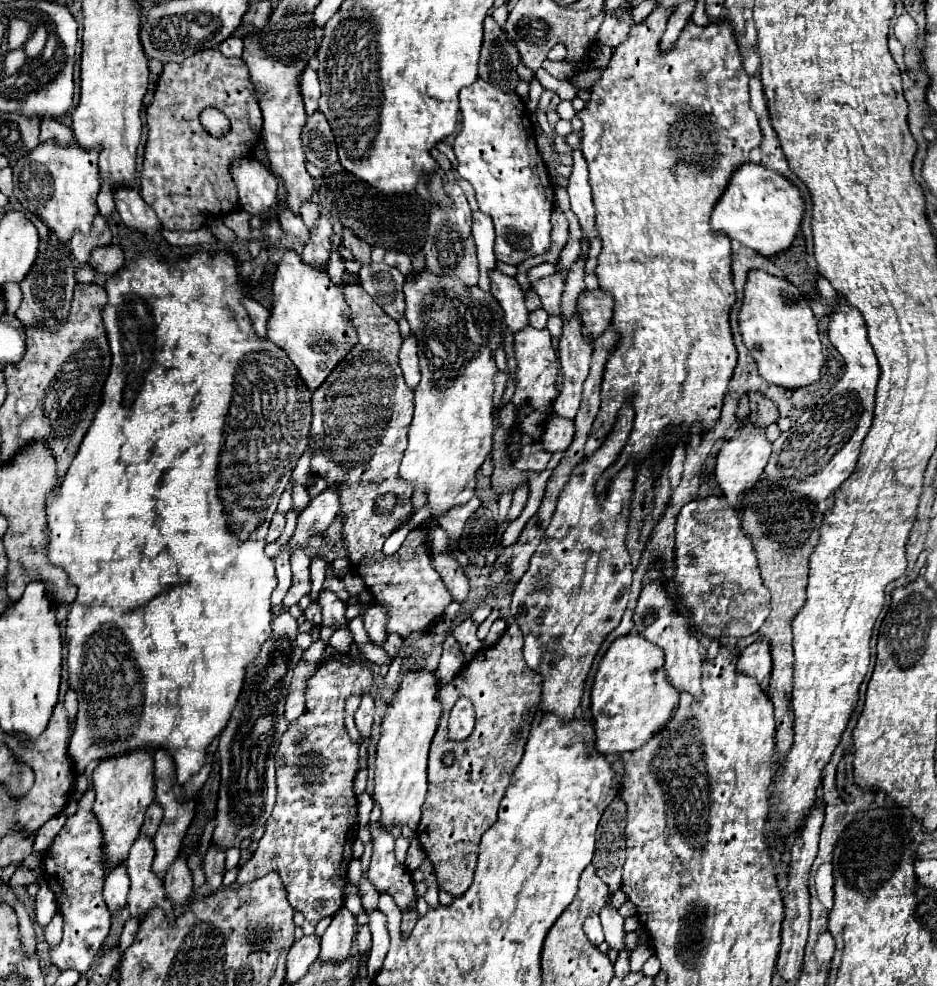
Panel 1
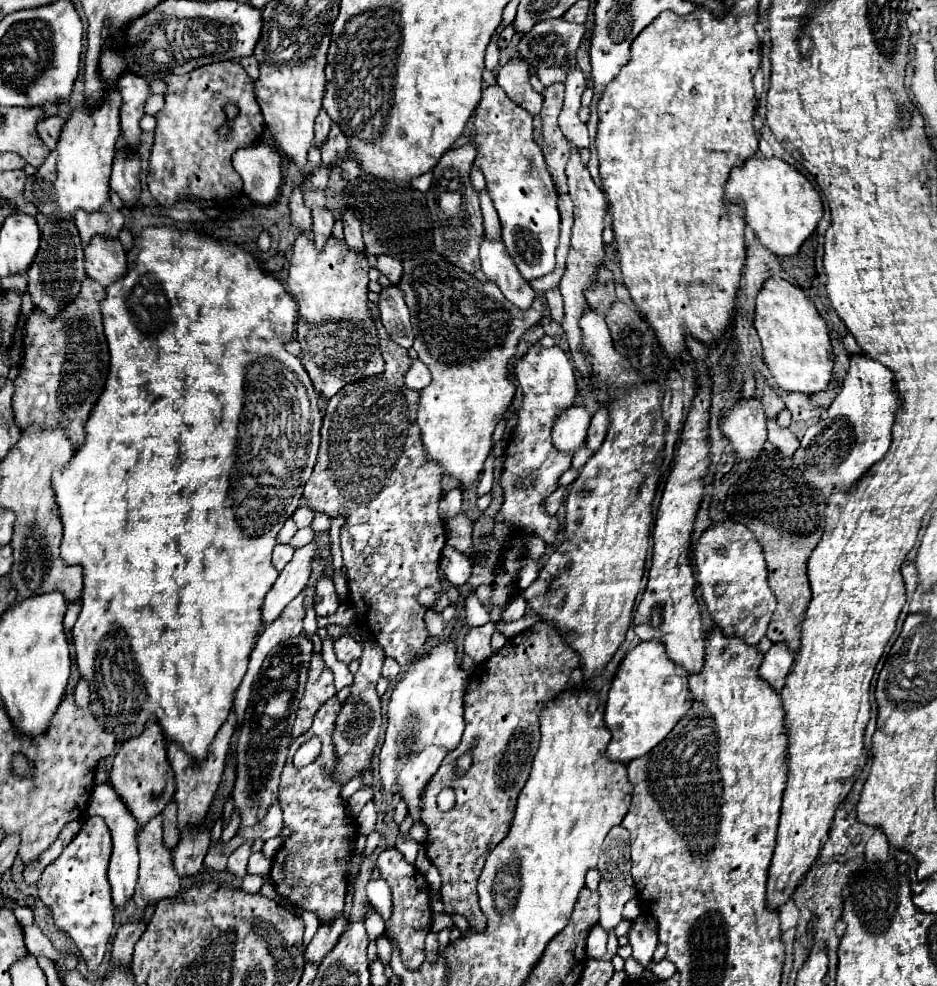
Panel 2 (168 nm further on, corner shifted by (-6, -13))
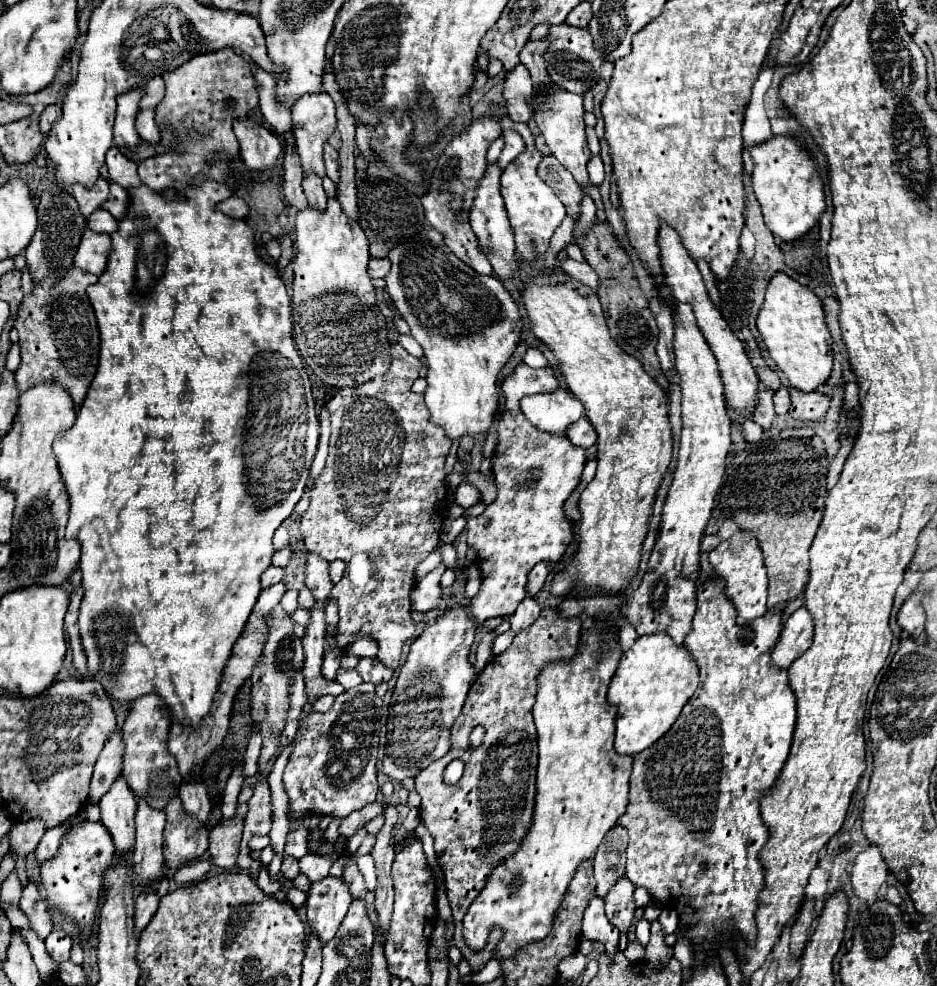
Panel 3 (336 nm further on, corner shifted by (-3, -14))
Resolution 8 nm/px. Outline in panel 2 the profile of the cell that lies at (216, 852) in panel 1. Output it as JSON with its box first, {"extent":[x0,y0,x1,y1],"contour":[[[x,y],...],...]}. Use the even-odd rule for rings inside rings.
{"extent":[220,812,240,844],"contour":[[[234,812],[234,814],[232,814],[230,824],[228,824],[228,826],[226,826],[226,830],[222,832],[222,840],[220,840],[220,842],[222,842],[222,844],[228,844],[228,842],[230,842],[230,840],[236,836],[238,826],[240,826],[240,820],[238,820],[238,814]]]}

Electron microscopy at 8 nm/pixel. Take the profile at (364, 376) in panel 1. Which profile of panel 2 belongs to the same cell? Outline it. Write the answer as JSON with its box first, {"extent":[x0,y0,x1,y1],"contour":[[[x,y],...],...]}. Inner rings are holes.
{"extent":[304,320,446,666],"contour":[[[376,320],[376,328],[384,372],[344,386],[344,390],[328,400],[320,430],[320,452],[312,476],[306,482],[304,498],[316,512],[344,516],[340,544],[344,568],[348,570],[350,602],[358,610],[356,620],[368,626],[386,656],[394,658],[400,666],[408,666],[422,652],[428,640],[424,622],[428,608],[418,602],[418,594],[424,588],[434,588],[436,594],[442,594],[438,576],[440,552],[446,544],[444,522],[438,516],[442,476],[436,474],[436,466],[424,458],[424,448],[420,448],[420,428],[416,424],[418,392],[404,386],[404,374],[412,366],[412,358],[408,356],[408,350],[388,338],[380,320]]]}

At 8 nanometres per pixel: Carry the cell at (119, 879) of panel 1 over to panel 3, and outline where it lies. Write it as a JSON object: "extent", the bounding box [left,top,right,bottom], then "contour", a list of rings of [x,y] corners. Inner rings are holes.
{"extent":[101,777,137,857],"contour":[[[117,777],[117,781],[111,785],[111,789],[101,797],[101,823],[109,829],[115,849],[119,857],[129,855],[133,851],[133,839],[135,839],[135,809],[137,799],[131,791],[129,783],[123,777]]]}

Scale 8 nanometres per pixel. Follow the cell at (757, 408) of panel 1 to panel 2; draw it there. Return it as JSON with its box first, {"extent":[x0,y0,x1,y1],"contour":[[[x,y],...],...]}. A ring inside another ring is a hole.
{"extent":[756,384,784,420],"contour":[[[768,384],[758,386],[756,390],[756,398],[760,398],[762,406],[764,406],[764,414],[768,420],[774,420],[782,410],[784,410],[784,402],[780,400],[780,396],[776,394],[776,390]]]}

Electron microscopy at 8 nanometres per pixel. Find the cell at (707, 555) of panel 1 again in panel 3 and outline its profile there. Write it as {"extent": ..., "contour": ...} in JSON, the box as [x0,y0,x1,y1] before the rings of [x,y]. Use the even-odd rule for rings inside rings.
{"extent":[709,531,767,625],"contour":[[[739,531],[731,539],[723,541],[715,551],[709,555],[711,565],[715,567],[715,575],[723,577],[727,581],[725,595],[735,603],[737,607],[737,623],[743,625],[747,621],[753,621],[767,611],[767,571],[763,565],[763,555],[757,539],[749,531]]]}

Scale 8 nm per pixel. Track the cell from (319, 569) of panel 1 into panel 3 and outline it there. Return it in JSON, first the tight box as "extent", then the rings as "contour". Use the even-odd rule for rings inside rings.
{"extent":[345,639,377,657],"contour":[[[359,639],[355,643],[351,643],[345,653],[349,655],[357,655],[357,657],[375,657],[377,655],[377,643],[373,639]]]}

